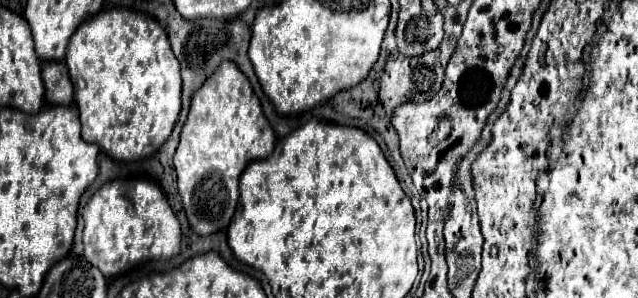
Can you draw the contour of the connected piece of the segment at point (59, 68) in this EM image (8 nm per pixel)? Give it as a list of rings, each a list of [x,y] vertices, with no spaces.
[[[43,63],[41,77],[45,83],[45,101],[49,105],[71,105],[73,83],[65,71],[65,63]]]

